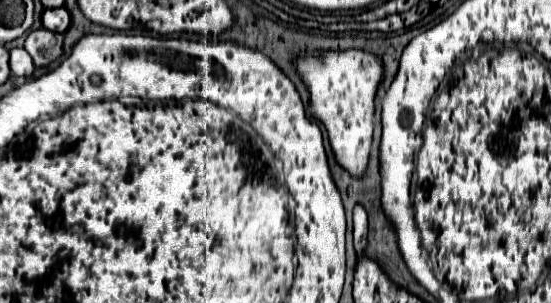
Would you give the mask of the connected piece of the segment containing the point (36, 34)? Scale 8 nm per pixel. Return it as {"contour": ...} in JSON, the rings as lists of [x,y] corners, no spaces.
{"contour":[[[38,28],[38,30],[32,30],[26,36],[24,48],[32,56],[36,66],[48,66],[52,60],[60,58],[60,54],[62,54],[62,38],[64,36],[58,34],[58,32]]]}

